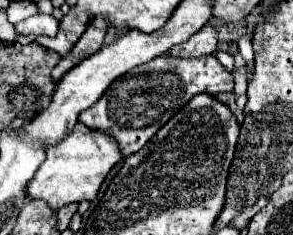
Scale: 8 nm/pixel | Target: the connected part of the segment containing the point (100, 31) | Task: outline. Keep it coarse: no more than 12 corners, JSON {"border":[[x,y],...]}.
{"border":[[95,16],[73,50],[51,72],[61,80],[103,46],[109,20]]}

